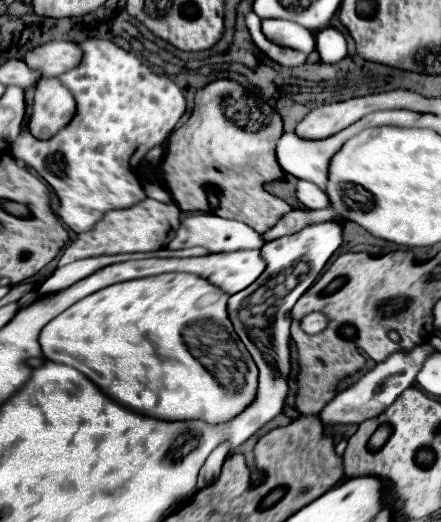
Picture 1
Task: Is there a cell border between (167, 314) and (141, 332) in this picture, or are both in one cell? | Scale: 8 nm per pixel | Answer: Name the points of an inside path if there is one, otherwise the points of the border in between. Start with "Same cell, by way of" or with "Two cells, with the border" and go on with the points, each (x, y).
Same cell, by way of (153, 320)

